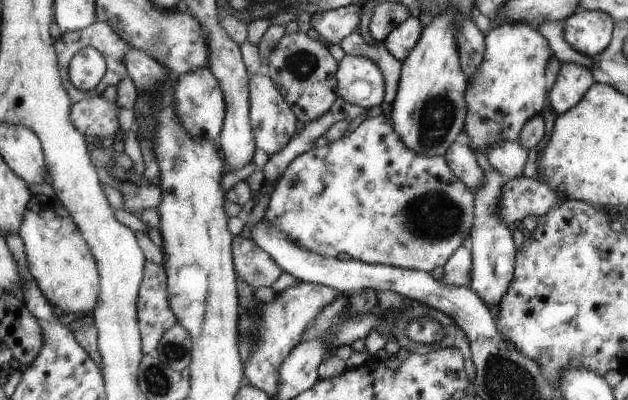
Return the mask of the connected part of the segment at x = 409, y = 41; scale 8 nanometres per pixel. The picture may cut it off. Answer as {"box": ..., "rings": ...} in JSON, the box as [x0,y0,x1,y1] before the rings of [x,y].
{"box":[383,16,423,62],"rings":[[[411,16],[409,20],[400,24],[383,44],[398,61],[403,62],[419,42],[422,32],[423,27],[419,19]]]}

